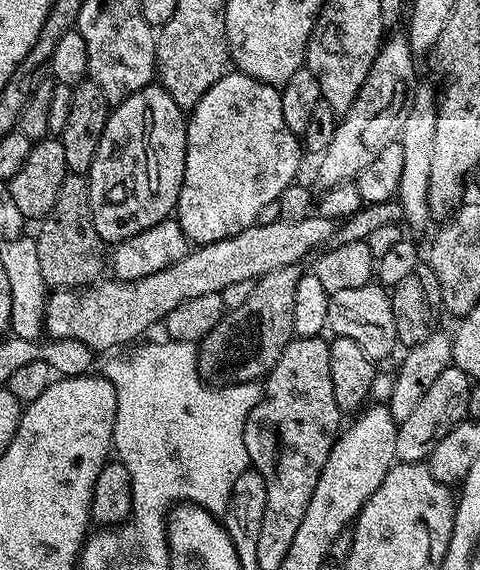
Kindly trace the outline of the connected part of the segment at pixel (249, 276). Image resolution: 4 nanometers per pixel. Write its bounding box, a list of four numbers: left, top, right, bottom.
[43,215,336,351]

